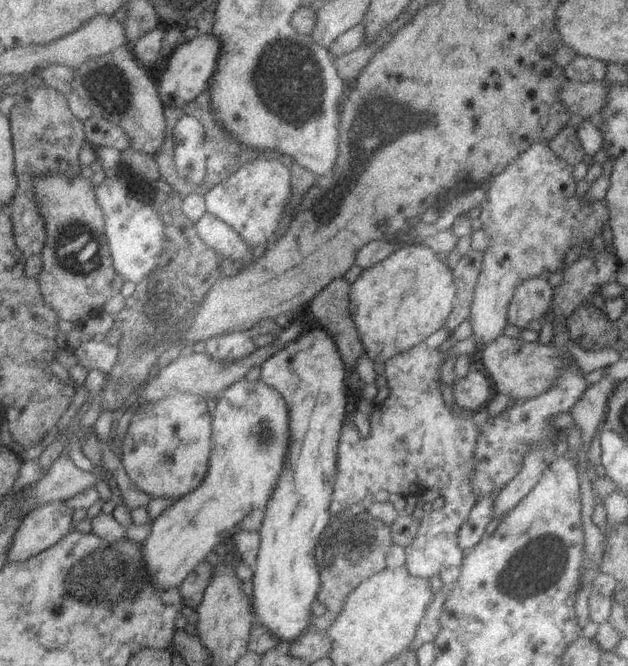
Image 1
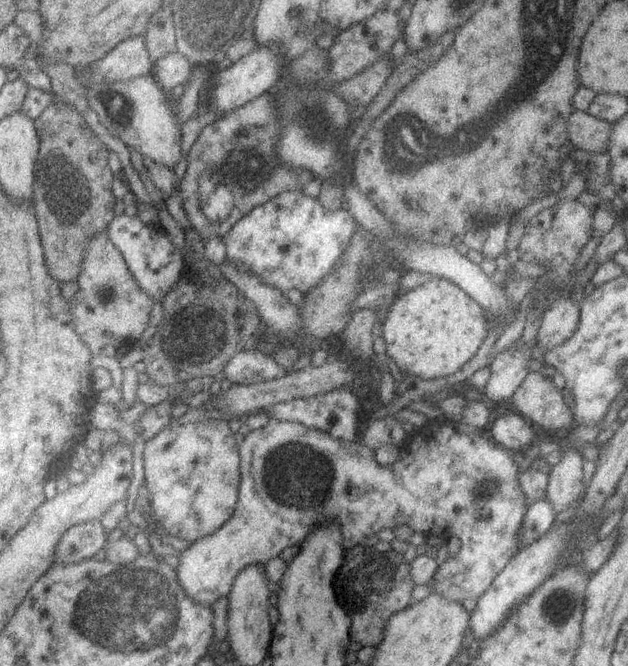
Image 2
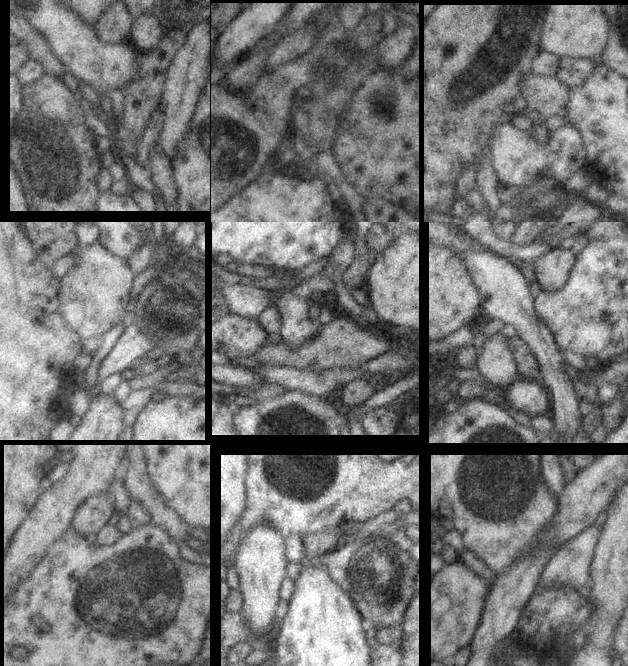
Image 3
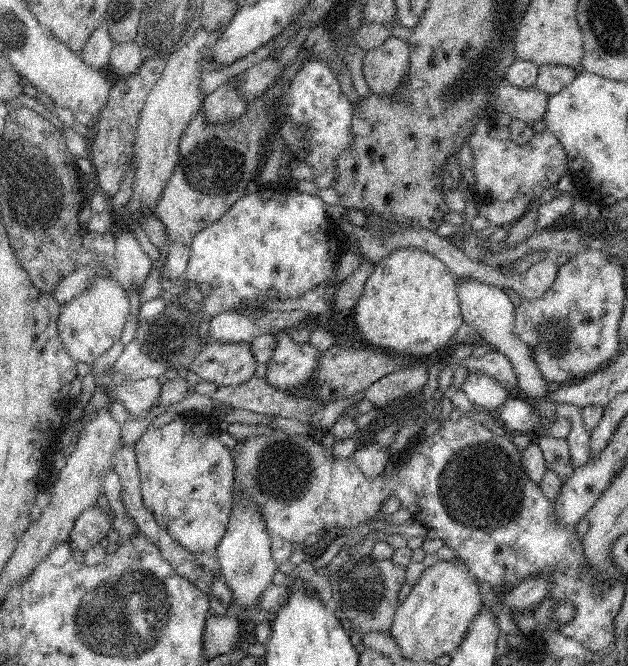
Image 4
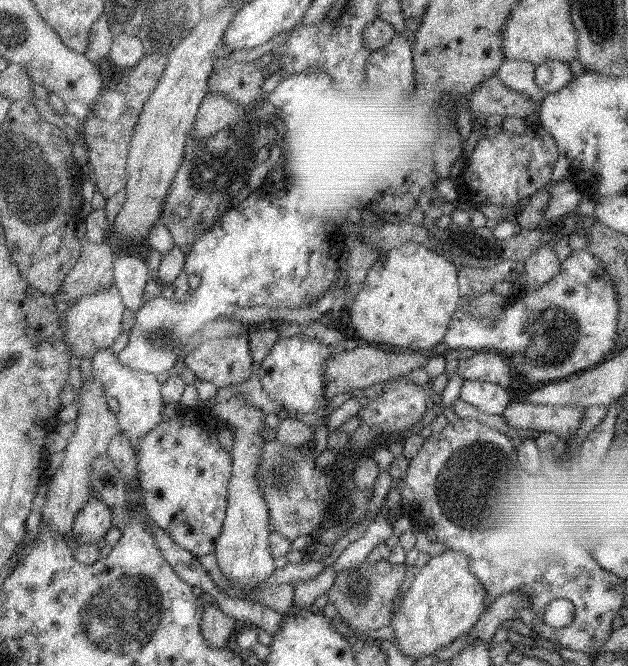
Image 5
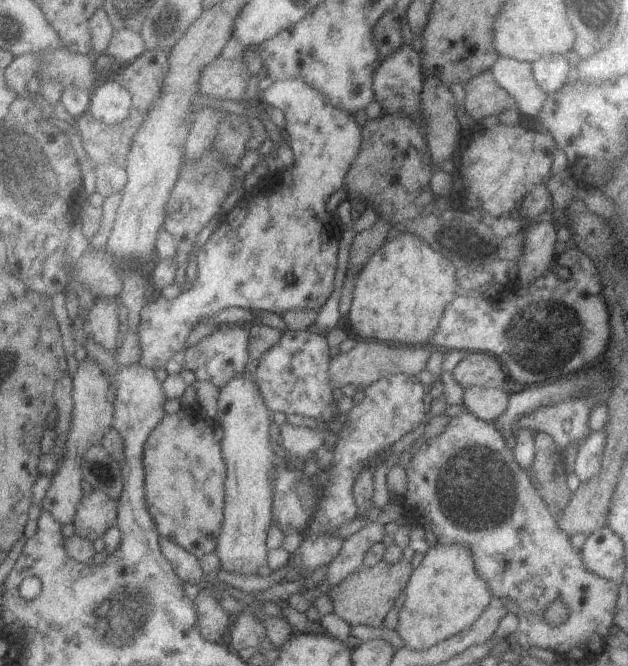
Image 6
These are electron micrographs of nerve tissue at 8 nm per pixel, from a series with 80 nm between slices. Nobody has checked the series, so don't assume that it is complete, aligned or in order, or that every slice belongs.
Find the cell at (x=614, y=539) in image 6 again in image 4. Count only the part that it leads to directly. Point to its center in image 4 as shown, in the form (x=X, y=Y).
(x=627, y=551)

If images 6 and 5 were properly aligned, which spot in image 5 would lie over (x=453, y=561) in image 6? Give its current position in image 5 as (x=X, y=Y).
(x=453, y=561)

